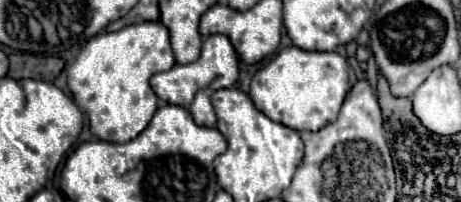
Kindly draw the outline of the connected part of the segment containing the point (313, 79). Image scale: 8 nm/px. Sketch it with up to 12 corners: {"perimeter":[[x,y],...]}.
{"perimeter":[[289,46],[253,76],[273,122],[317,132],[349,88],[337,52]]}

